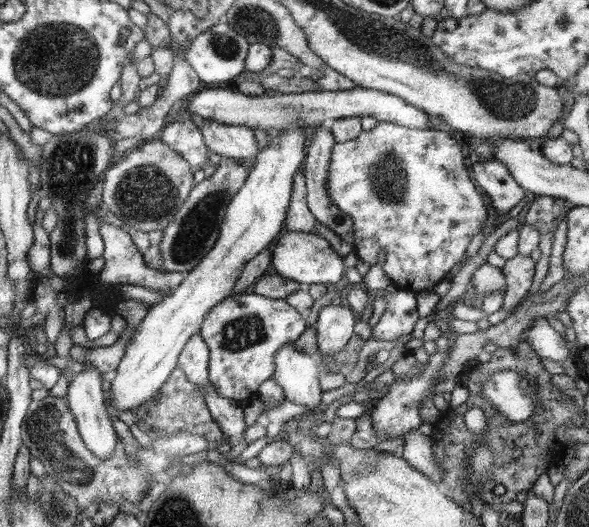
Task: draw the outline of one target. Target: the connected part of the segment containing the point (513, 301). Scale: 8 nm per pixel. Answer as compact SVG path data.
M518 255L509 259L500 268L506 278L504 303L501 310L513 312L513 309L528 294L533 282L533 275L535 274L535 264L531 256Z

